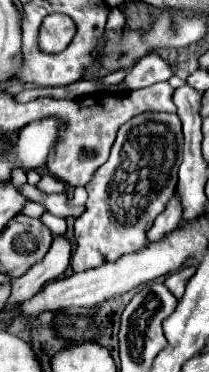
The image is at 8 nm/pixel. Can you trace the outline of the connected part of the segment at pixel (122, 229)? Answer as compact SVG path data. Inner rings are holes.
M143 112L139 116L133 116L129 122L121 124L109 160L103 166L99 166L99 170L95 170L93 178L87 184L87 194L89 194L89 200L85 204L87 210L75 220L73 234L77 240L77 250L71 256L73 272L85 272L97 268L99 264L115 262L121 256L129 252L137 252L139 248L145 246L147 230L153 226L155 218L163 212L167 200L175 196L181 156L183 156L183 132L177 114Z

